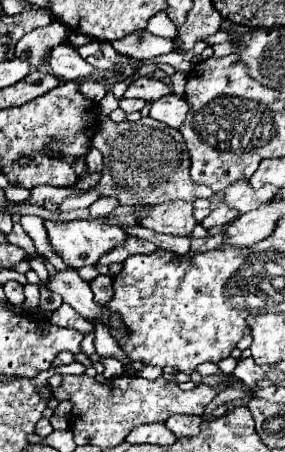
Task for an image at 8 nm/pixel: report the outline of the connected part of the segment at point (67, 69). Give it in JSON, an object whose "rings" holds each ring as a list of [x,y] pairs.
{"rings":[[[56,46],[50,52],[50,68],[52,74],[62,80],[80,80],[88,78],[94,72],[94,66],[88,64],[80,54],[70,46]]]}

